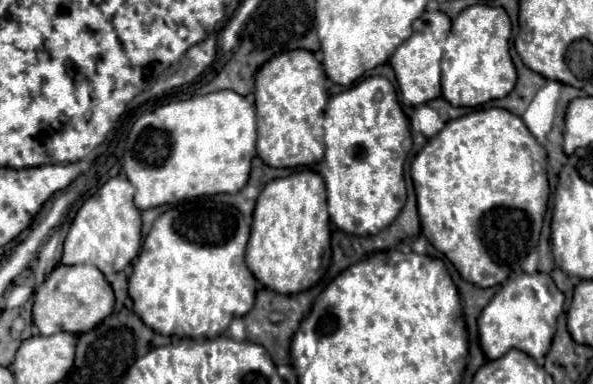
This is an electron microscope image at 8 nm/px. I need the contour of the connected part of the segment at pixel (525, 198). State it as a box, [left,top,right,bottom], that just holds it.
[410,110,550,288]

